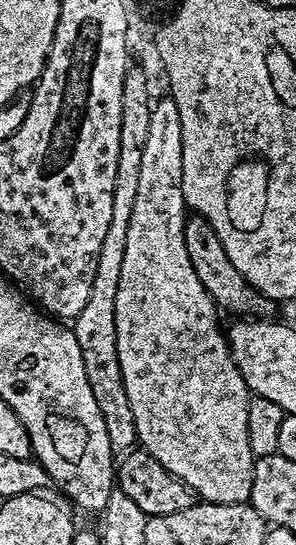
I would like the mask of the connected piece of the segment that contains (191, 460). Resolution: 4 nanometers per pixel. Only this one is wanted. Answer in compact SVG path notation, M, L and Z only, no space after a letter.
M169 95L156 100L151 106L149 119L149 135L145 141L145 155L141 157L141 171L137 179L137 199L133 203L133 215L129 219L129 235L125 241L125 263L121 265L121 284L117 287L117 355L121 359L121 375L125 379L125 395L129 395L129 407L133 407L133 419L137 419L138 444L165 471L169 471L177 479L187 484L196 498L212 505L242 505L251 496L251 480L255 475L257 458L249 447L249 415L247 402L249 390L241 375L239 366L228 345L224 330L219 330L220 310L214 299L201 287L201 279L197 279L197 271L193 263L189 263L189 251L185 249L185 223L189 216L187 200L183 197L183 128L181 115L177 111L177 103Z

